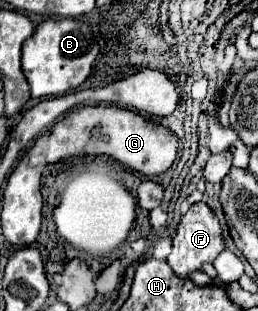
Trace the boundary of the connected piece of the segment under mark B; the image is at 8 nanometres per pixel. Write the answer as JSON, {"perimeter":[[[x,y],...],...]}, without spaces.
{"perimeter":[[[44,20],[36,26],[30,40],[22,46],[22,72],[30,84],[32,98],[48,98],[60,96],[76,90],[92,70],[92,62],[98,56],[98,40],[94,38],[90,26],[82,20]]]}

